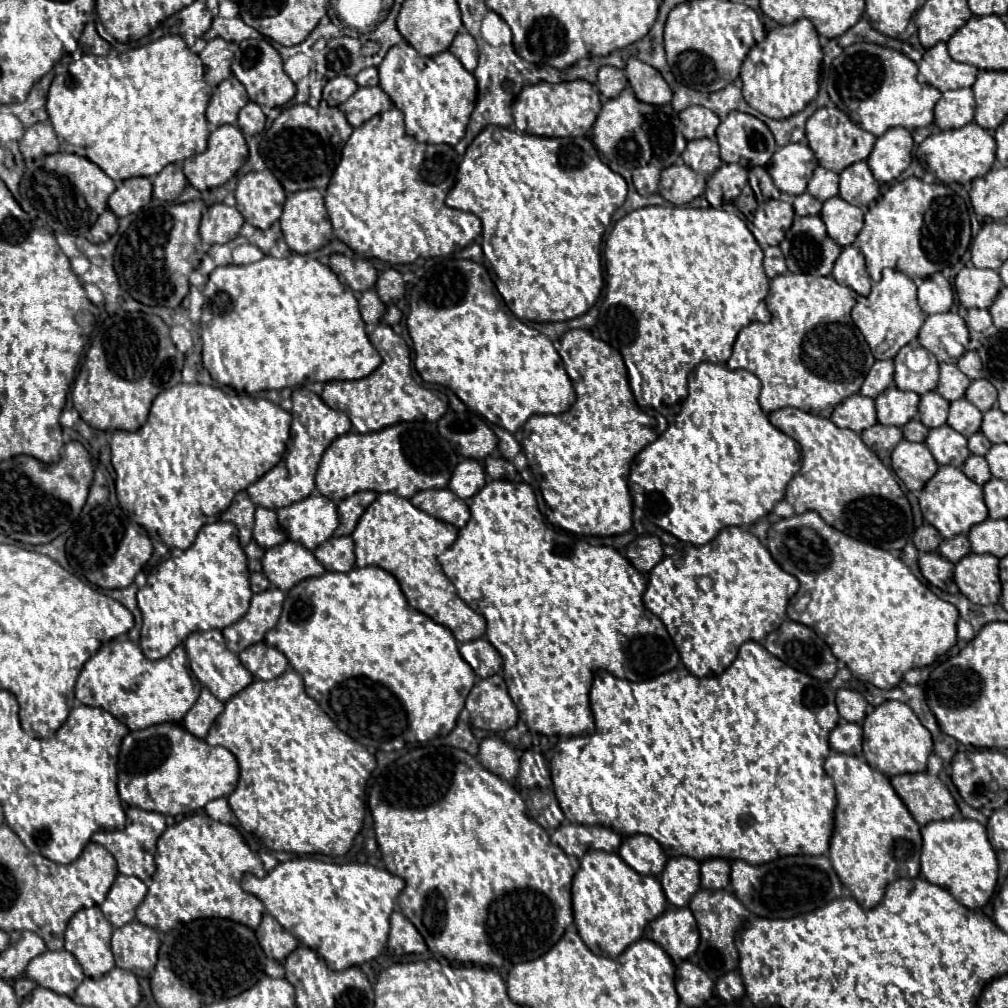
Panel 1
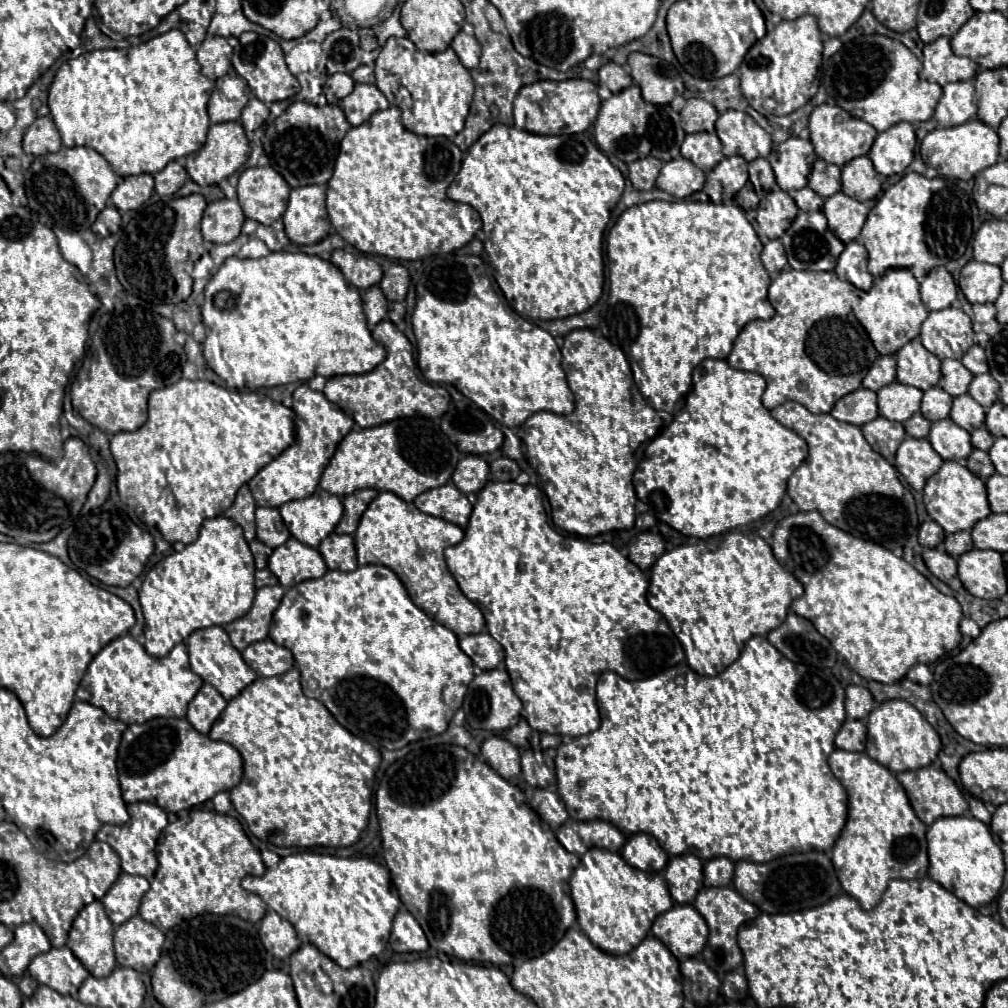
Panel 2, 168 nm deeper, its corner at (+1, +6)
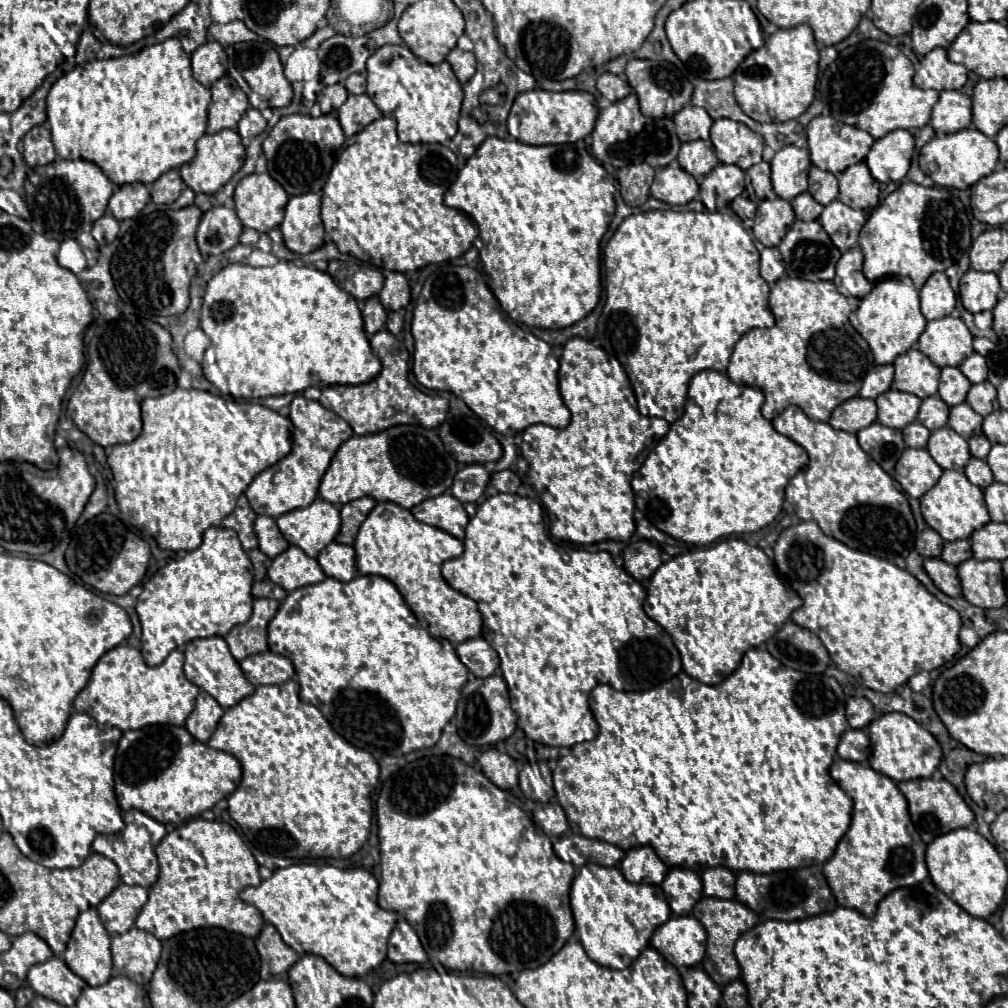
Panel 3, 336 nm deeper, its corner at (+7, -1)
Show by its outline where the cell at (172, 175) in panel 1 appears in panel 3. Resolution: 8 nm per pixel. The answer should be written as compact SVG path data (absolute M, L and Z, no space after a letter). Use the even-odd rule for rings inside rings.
M173 169L173 171L163 173L155 183L149 185L149 189L151 189L151 199L155 203L167 203L169 205L179 197L179 193L183 189L183 179Z

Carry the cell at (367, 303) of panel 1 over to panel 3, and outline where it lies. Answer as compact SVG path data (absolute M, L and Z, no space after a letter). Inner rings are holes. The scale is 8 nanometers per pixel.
M369 297L363 303L361 313L363 313L363 321L365 321L367 335L373 335L379 329L383 329L385 321L387 321L387 311L383 309L383 305L379 305L379 297Z

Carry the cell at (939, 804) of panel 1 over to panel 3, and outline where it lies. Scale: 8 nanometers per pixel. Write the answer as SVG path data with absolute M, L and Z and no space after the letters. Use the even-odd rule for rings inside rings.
M913 779L913 781L901 781L899 785L899 791L907 797L907 803L909 803L909 813L911 813L911 819L915 823L915 829L917 833L921 835L921 839L925 843L933 841L935 837L951 831L951 829L959 829L959 827L967 827L975 815L973 811L967 807L967 803L963 801L963 797L957 793L957 789L941 779L941 781L933 781L933 779Z

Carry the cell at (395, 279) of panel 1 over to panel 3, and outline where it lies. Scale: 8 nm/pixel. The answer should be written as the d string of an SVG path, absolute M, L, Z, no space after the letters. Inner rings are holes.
M385 271L385 285L379 293L379 299L381 299L383 307L389 311L403 309L411 299L409 283L407 283L405 275L395 273L395 271Z

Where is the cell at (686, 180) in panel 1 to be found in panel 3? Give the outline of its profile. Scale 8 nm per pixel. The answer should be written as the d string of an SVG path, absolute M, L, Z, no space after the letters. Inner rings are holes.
M667 165L663 169L657 169L657 175L651 185L651 195L659 201L669 203L672 207L693 201L697 193L699 185L695 177L691 177L677 165Z

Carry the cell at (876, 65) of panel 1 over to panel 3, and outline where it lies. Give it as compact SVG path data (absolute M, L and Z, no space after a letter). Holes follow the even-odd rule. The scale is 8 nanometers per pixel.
M865 39L839 53L825 69L817 89L835 119L871 133L873 139L881 139L895 129L919 129L929 123L939 93L917 87L913 75L913 63L897 47Z

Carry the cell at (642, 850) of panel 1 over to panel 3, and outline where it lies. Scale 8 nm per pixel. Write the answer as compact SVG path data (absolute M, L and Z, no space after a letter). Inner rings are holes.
M641 845L625 853L621 861L621 873L631 883L659 885L667 875L667 867L649 845Z

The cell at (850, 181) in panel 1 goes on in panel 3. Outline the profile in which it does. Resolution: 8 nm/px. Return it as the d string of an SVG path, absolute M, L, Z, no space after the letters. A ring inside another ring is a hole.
M855 163L837 175L839 201L853 209L873 209L879 201L879 183L871 177L865 163Z

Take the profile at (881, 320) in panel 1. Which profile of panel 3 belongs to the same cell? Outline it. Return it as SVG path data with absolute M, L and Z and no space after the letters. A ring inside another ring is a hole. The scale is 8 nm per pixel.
M891 277L877 281L873 285L873 291L863 297L859 307L849 315L849 321L869 343L873 359L879 365L893 363L897 355L911 349L927 325L927 319L919 311L919 293L909 277Z

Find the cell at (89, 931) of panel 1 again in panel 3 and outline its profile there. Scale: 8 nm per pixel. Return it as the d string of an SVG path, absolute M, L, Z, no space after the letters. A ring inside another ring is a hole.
M95 907L87 909L85 913L81 913L77 917L77 923L75 923L75 929L71 933L71 939L67 943L67 949L63 953L63 961L67 963L67 967L79 975L87 985L103 985L109 981L111 977L111 953L109 953L109 945L111 945L111 937L109 933L105 931L101 919L99 919L99 913Z

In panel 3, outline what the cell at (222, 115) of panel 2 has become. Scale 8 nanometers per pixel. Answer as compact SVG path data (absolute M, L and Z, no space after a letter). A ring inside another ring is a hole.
M229 75L217 79L211 87L213 99L209 105L207 133L217 133L221 129L235 129L239 117L247 111L249 101L241 87Z

